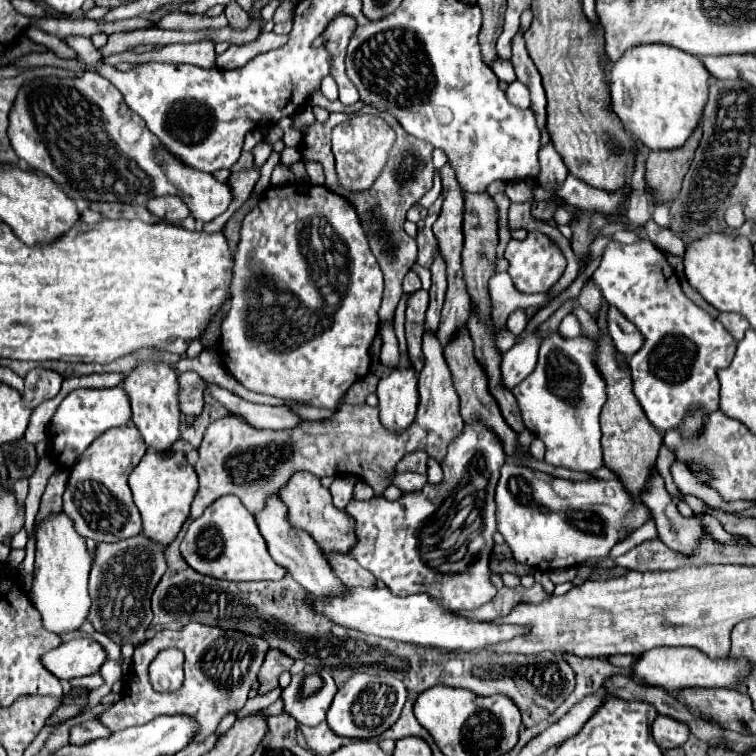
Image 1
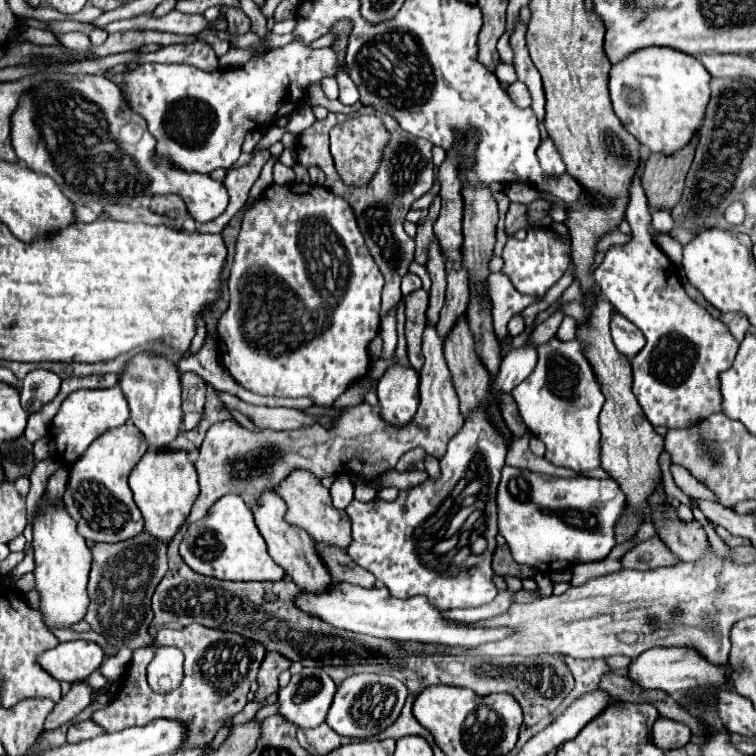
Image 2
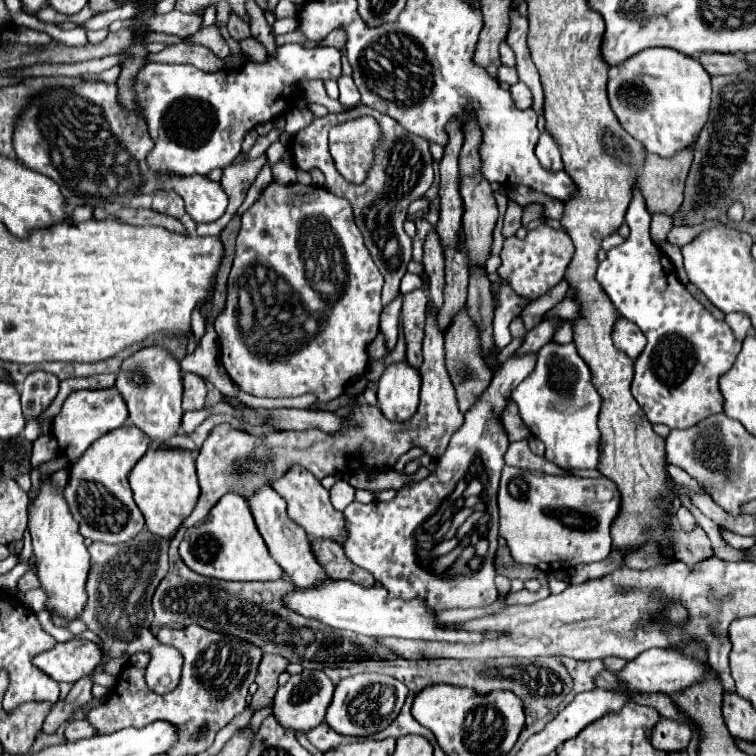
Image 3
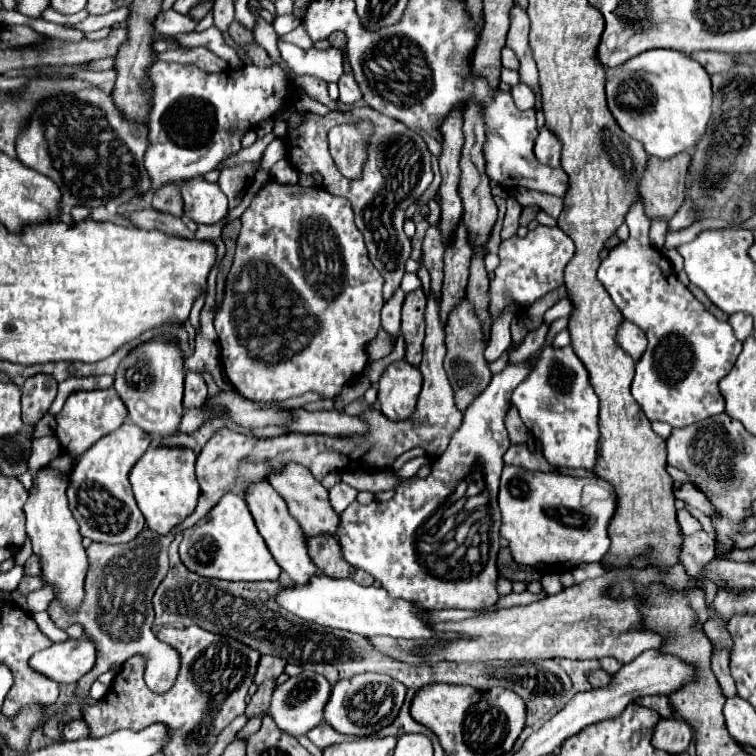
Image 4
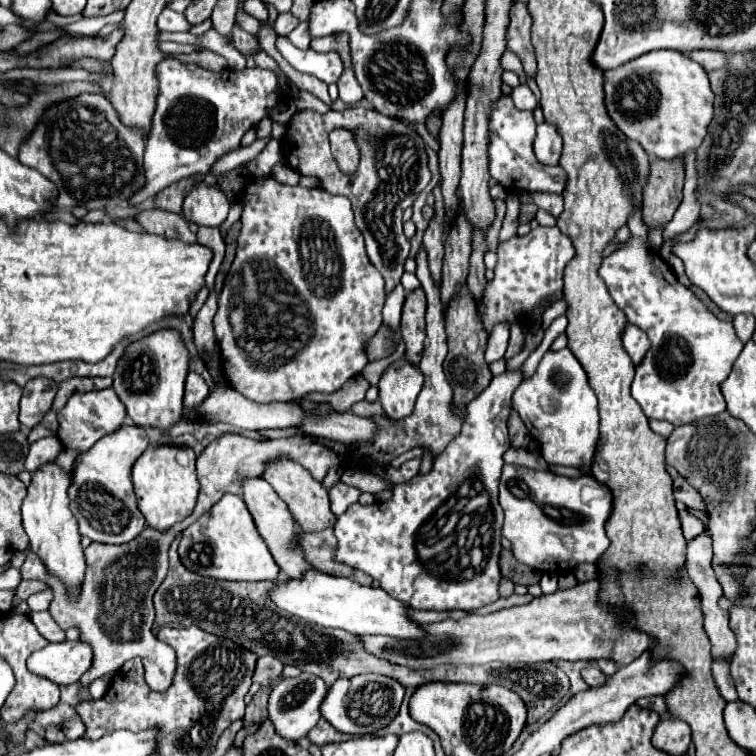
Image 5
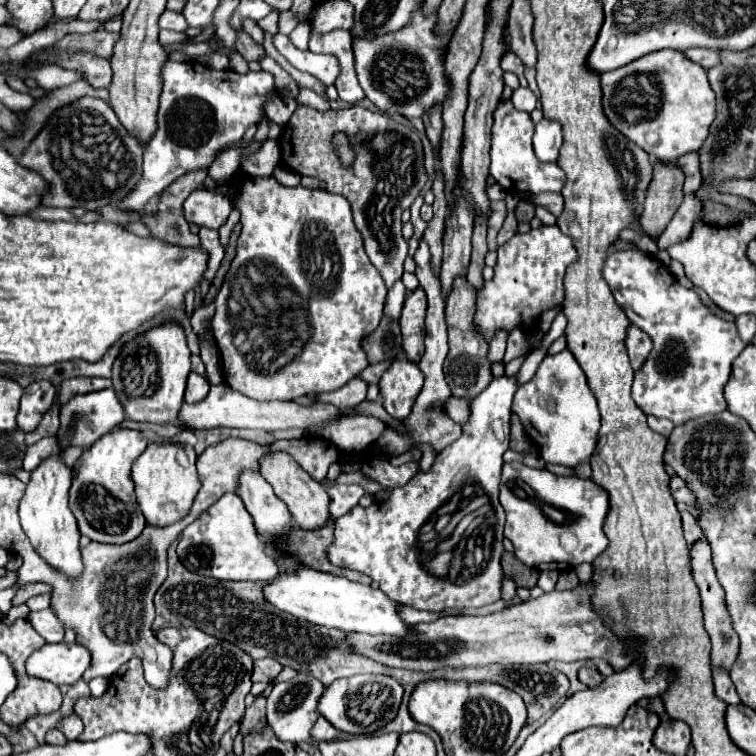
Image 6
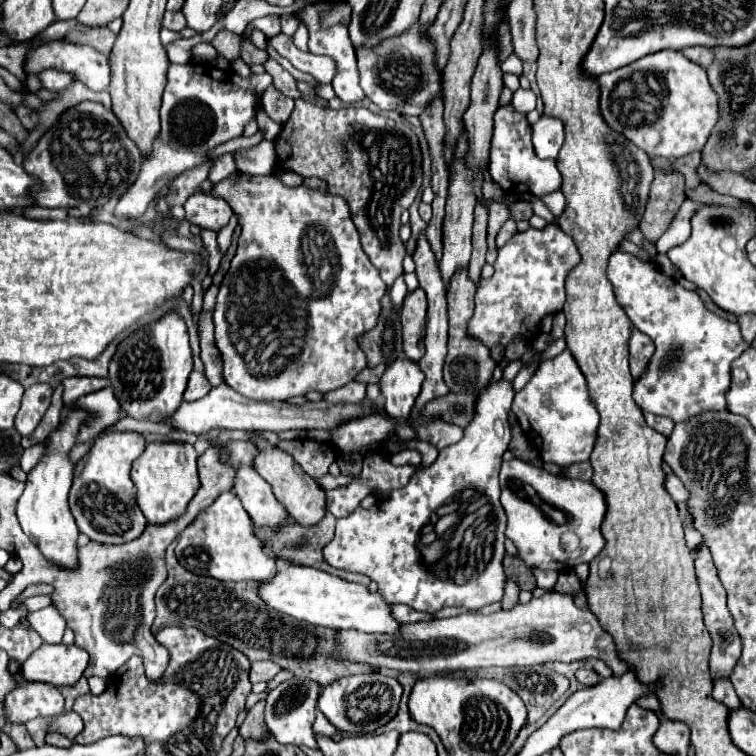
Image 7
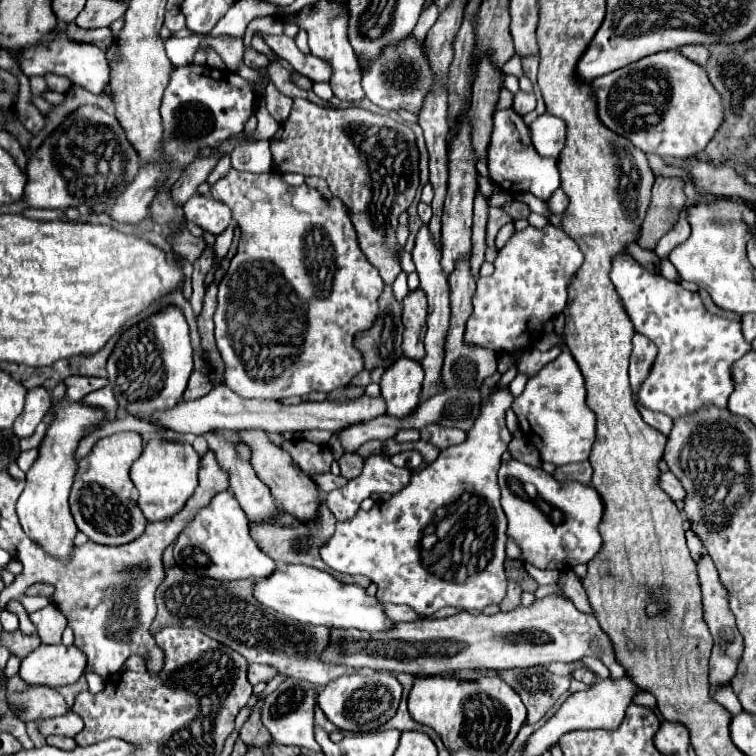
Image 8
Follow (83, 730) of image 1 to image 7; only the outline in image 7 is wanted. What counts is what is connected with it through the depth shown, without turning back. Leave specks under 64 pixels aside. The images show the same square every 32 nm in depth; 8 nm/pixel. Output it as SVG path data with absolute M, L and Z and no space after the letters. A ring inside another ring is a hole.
M66 712L50 720L48 732L60 732L66 738L74 740L82 732L82 718L76 712Z

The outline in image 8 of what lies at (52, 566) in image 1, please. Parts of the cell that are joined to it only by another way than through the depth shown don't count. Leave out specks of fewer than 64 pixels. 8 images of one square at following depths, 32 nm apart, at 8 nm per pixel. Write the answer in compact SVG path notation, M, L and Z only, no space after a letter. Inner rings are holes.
M62 398L58 404L54 404L54 418L48 424L48 430L38 446L38 458L32 464L32 468L26 472L26 488L22 496L18 498L18 518L24 528L24 532L44 548L50 556L56 556L60 560L68 560L72 556L72 540L78 532L74 518L68 508L68 494L74 482L74 476L78 472L76 462L76 448L80 440L100 428L106 420L106 412L102 408L90 408L86 402L68 402Z

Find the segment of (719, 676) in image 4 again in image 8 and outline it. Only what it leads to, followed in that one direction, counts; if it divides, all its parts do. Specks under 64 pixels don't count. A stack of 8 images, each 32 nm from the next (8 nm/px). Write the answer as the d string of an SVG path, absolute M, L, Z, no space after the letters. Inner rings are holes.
M726 686L726 688L722 688L722 690L718 690L716 692L716 696L714 696L714 700L718 702L718 704L722 704L732 716L736 716L736 714L740 714L742 712L742 706L740 706L740 700L736 698L736 694L732 692L732 686Z

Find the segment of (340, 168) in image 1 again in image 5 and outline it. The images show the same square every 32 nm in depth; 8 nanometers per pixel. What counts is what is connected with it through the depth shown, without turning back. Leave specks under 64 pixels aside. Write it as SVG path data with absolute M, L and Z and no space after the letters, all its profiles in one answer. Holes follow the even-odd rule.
M334 130L330 134L330 144L332 144L332 154L334 154L336 162L340 164L340 168L346 174L356 172L358 162L360 162L360 150L356 146L356 140L354 140L352 132L348 132L348 130Z

